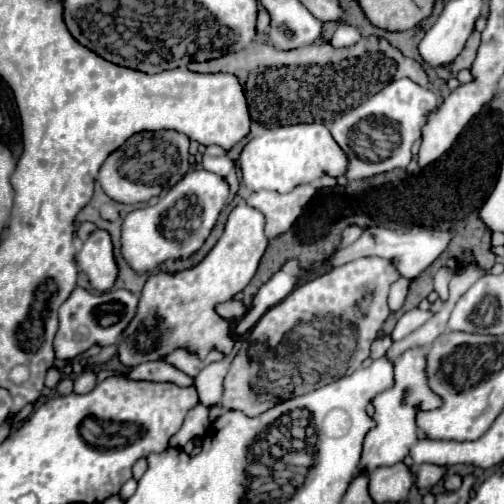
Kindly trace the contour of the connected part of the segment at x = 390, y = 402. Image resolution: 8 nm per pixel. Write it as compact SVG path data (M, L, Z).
M406 350L394 364L394 374L396 374L396 384L390 390L384 390L378 394L372 404L376 408L374 412L374 422L376 428L366 434L364 440L364 452L360 458L360 464L354 472L358 474L370 474L378 466L392 466L402 462L408 456L410 446L418 440L418 428L416 428L416 412L418 410L432 410L442 404L442 400L430 390L428 380L426 380L426 356L418 350Z

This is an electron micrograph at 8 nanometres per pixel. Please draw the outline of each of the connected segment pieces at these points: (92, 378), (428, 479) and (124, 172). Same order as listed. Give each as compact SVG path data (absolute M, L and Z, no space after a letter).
M84 370L84 372L74 380L74 392L76 392L76 394L88 394L96 384L98 384L96 372Z
M420 464L416 466L414 474L416 474L416 488L420 490L428 490L432 488L442 476L444 476L446 468L444 466L436 466L436 464Z
M176 130L158 132L138 132L130 136L118 150L114 150L102 164L98 172L98 182L102 190L116 202L138 204L148 202L162 190L172 188L188 170L188 136Z

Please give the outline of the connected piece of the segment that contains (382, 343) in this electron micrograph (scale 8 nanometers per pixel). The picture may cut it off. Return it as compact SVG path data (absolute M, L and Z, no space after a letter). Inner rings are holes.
M386 334L386 336L380 336L380 338L376 338L374 340L374 344L372 344L372 358L380 358L380 356L384 356L386 354L386 350L392 346L392 338Z

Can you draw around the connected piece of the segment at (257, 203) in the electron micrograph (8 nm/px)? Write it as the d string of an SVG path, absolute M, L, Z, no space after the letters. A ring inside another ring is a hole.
M312 184L296 186L288 194L260 190L250 194L248 204L264 214L266 238L276 238L286 230L290 230L290 226L298 220L298 216L304 212L308 200L314 194L316 194L316 188Z

